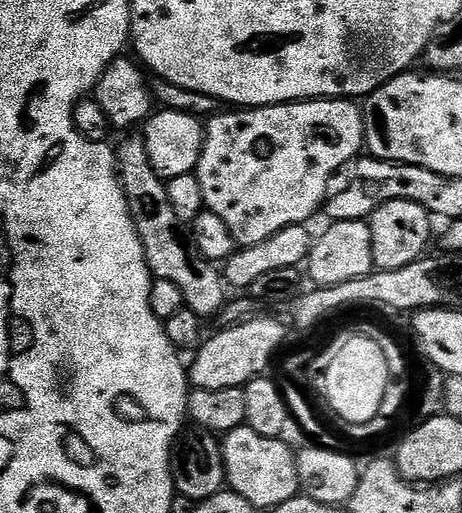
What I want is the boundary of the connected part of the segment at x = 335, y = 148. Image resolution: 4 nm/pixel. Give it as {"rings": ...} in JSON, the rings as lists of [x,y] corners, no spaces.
{"rings":[[[313,99],[310,101],[290,101],[286,105],[262,105],[259,107],[240,107],[235,111],[228,111],[232,113],[223,113],[223,111],[217,112],[215,115],[209,116],[207,118],[205,127],[204,127],[204,146],[202,147],[202,155],[198,159],[196,164],[196,178],[198,183],[202,183],[202,195],[206,199],[206,209],[207,212],[218,215],[218,219],[223,219],[226,222],[226,227],[230,227],[230,235],[234,235],[237,246],[247,247],[250,245],[257,245],[262,243],[266,239],[270,239],[270,235],[274,235],[278,231],[282,231],[286,227],[291,225],[303,225],[311,217],[315,217],[317,213],[321,212],[325,208],[325,201],[328,199],[330,186],[333,184],[336,173],[339,171],[342,166],[354,161],[356,158],[361,156],[362,150],[365,148],[366,142],[364,140],[364,111],[363,108],[355,100],[352,99]]]}

